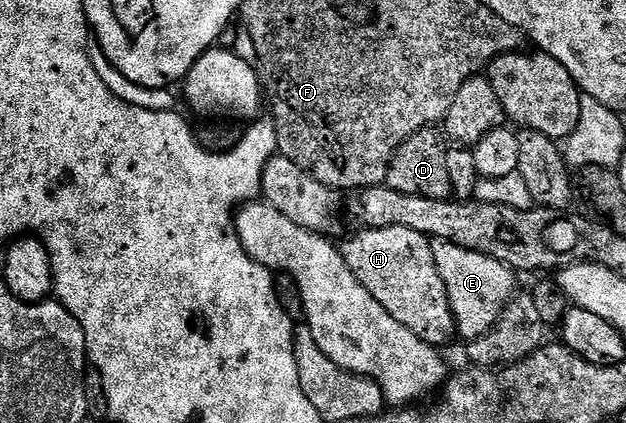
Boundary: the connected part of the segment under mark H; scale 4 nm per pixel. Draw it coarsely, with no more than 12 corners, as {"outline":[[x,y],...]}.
{"outline":[[371,227],[341,244],[352,273],[416,337],[458,335],[434,243]]}

